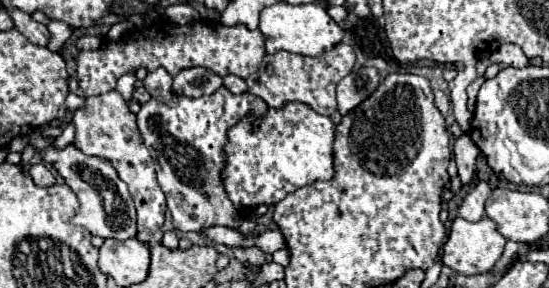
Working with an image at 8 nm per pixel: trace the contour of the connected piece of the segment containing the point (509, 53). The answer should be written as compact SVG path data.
M503 45L489 55L491 63L499 67L527 67L529 59L519 45Z

